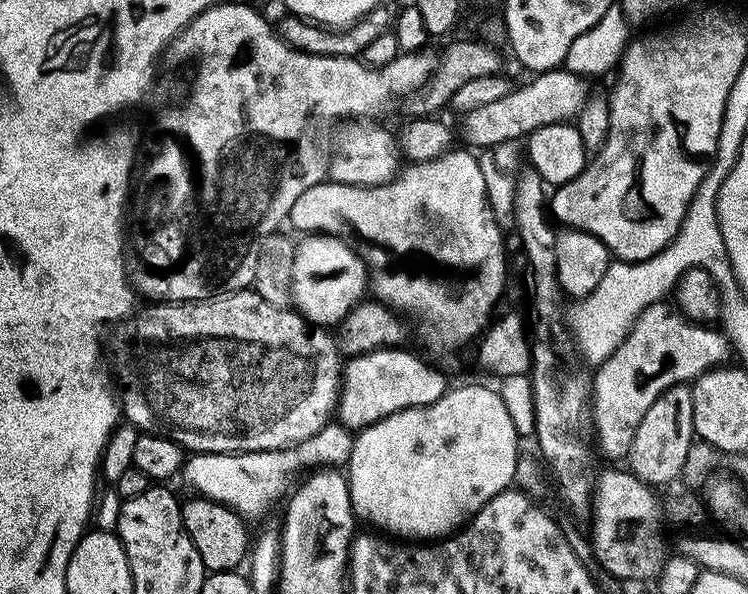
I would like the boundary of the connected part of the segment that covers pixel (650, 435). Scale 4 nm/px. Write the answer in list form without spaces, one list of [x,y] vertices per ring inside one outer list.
[[[687,383],[675,384],[646,410],[638,430],[634,434],[634,442],[630,453],[631,471],[649,485],[664,484],[675,478],[679,472],[685,471],[684,463],[694,443],[691,420],[692,390]]]

